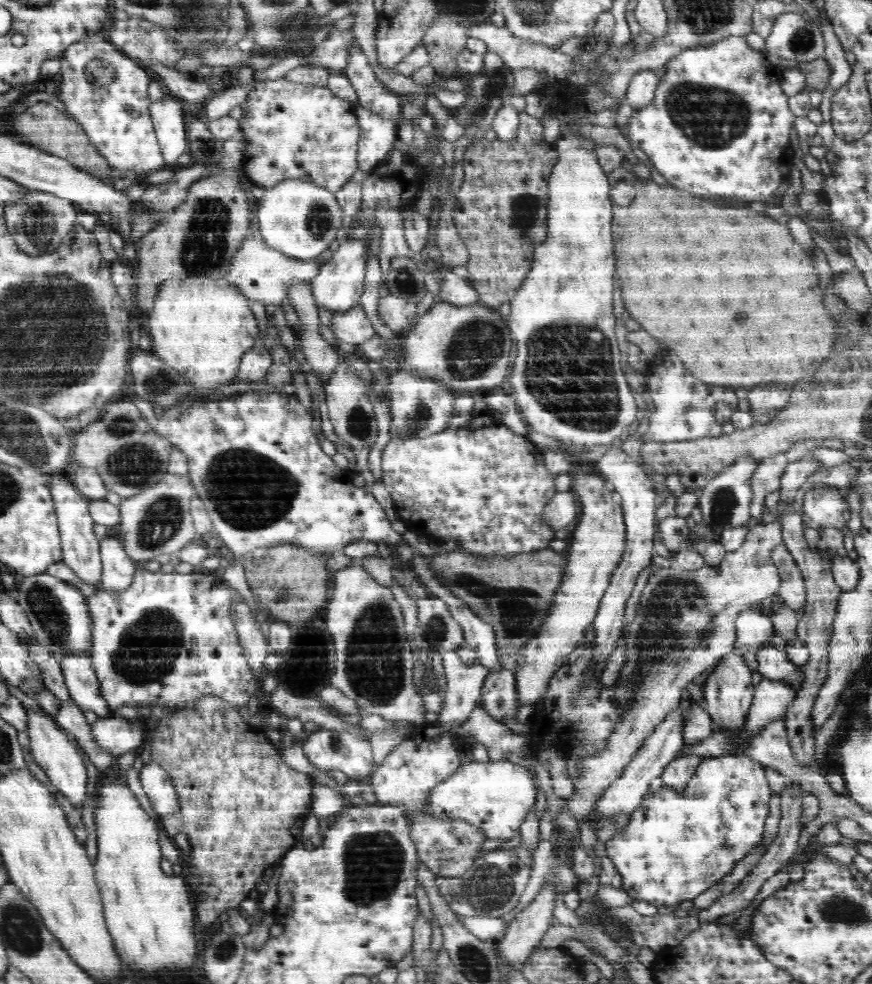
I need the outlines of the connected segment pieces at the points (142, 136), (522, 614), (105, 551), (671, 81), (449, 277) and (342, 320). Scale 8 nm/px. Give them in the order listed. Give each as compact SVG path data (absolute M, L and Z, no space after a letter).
M92 35L78 43L70 44L62 56L61 70L57 77L57 81L61 83L59 88L60 102L66 106L68 115L80 124L82 131L90 138L90 143L94 145L94 149L108 160L110 169L114 169L121 175L132 171L141 178L146 173L166 168L166 162L154 131L153 118L150 115L152 102L147 92L151 79L145 68L138 61L116 50L116 46L104 35Z
M552 549L522 552L516 556L474 556L472 552L438 554L432 558L434 575L459 600L489 623L495 633L498 651L517 656L530 638L539 632L546 621L547 609L562 583L562 568L566 564L564 553Z
M114 537L99 541L99 549L103 566L101 587L110 594L126 591L132 585L138 564L128 557L122 541Z
M729 37L712 46L694 47L684 49L680 54L671 58L665 64L665 72L658 83L654 100L640 110L633 110L630 120L628 120L628 128L626 128L626 139L630 144L636 144L640 150L647 154L652 165L664 177L672 187L688 190L694 195L708 196L708 198L730 198L730 200L746 200L746 202L767 201L776 190L780 188L785 180L789 179L792 172L794 150L790 143L790 132L794 128L796 116L790 111L788 100L789 96L780 88L770 88L772 78L776 76L774 67L768 61L765 53L756 51L746 43L746 37Z
M450 269L444 273L440 292L436 301L446 301L451 305L466 306L478 305L479 296L468 279L460 277Z
M360 303L354 305L349 311L334 314L331 318L330 332L334 334L338 343L347 342L358 346L376 335L375 328Z

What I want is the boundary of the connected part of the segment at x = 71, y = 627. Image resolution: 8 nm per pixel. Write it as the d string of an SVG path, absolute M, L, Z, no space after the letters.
M48 573L22 577L18 584L18 604L28 616L38 643L55 656L55 660L62 662L68 655L91 658L93 622L87 598L74 585Z

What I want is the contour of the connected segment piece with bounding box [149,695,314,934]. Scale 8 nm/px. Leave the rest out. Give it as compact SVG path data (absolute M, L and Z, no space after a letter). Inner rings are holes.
M208 695L200 699L196 706L186 707L184 711L176 711L174 714L166 714L162 720L158 721L154 732L152 732L150 740L151 748L151 760L158 763L159 766L167 772L167 776L172 781L176 794L178 795L179 809L178 812L172 814L165 814L158 816L158 822L163 832L167 832L172 838L176 834L186 834L191 846L189 853L189 859L184 859L184 866L181 872L184 875L190 873L190 876L196 878L196 882L191 884L191 894L194 898L195 911L197 912L197 927L199 932L207 932L216 918L226 911L227 908L239 909L239 904L245 898L249 898L249 892L255 888L256 881L263 875L262 870L274 862L280 862L280 858L283 858L284 854L290 850L290 848L300 845L301 832L303 824L307 819L306 814L310 812L310 802L313 799L314 782L295 769L286 764L282 759L278 746L272 743L262 731L250 729L250 726L246 725L246 722L242 721L240 713L230 703L218 698L214 695ZM198 892L203 892L203 897L198 897Z

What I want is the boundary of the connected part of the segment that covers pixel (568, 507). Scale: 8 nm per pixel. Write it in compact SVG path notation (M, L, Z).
M558 491L550 498L540 515L544 523L554 530L568 528L578 518L578 499L572 491Z

